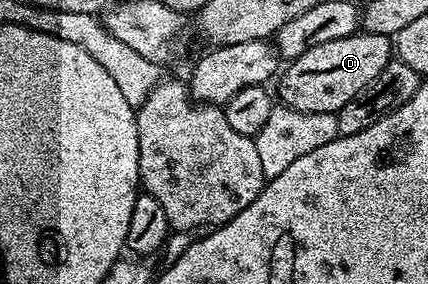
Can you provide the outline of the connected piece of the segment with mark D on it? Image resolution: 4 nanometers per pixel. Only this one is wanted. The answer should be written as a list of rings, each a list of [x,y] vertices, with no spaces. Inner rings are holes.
[[[357,31],[346,39],[330,39],[330,43],[318,43],[310,51],[291,58],[279,74],[280,97],[287,108],[303,113],[339,113],[362,87],[366,87],[378,75],[382,67],[393,60],[394,41],[381,33]]]

